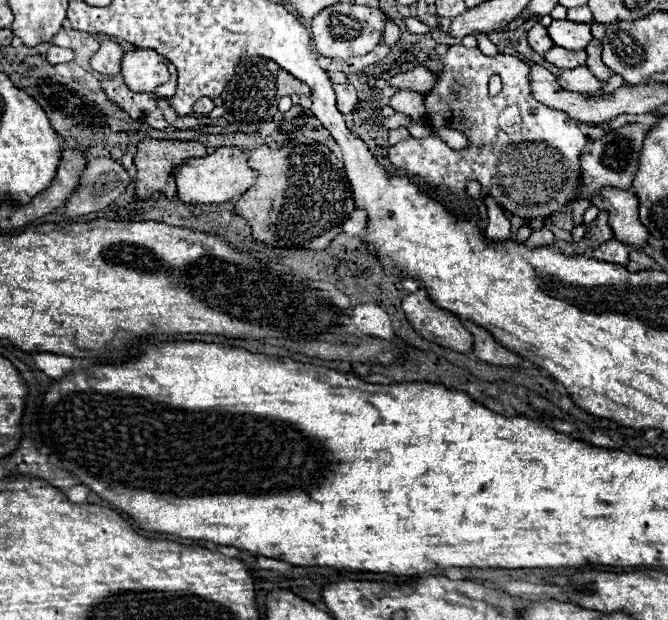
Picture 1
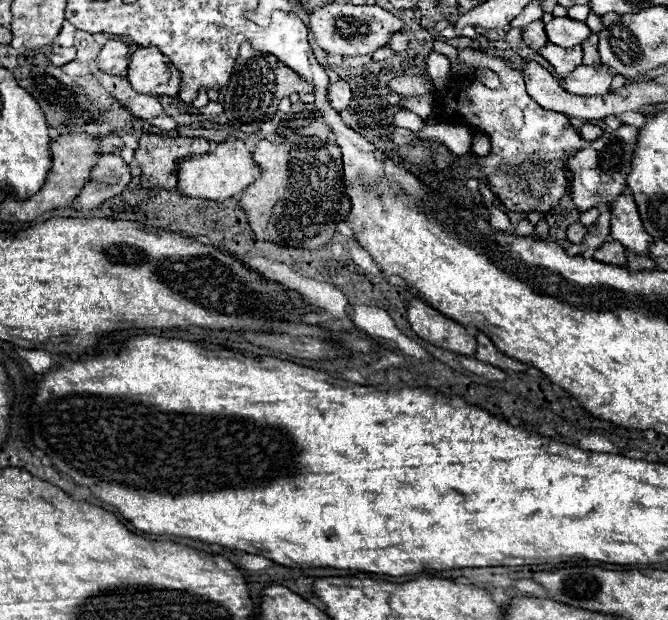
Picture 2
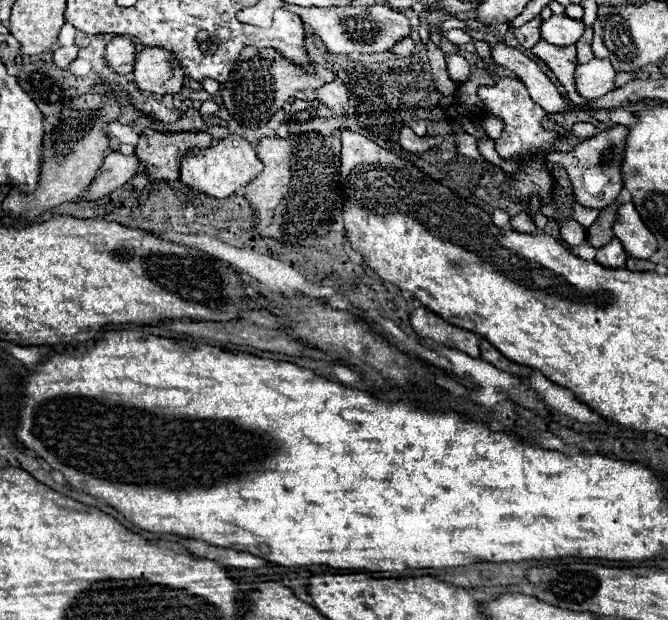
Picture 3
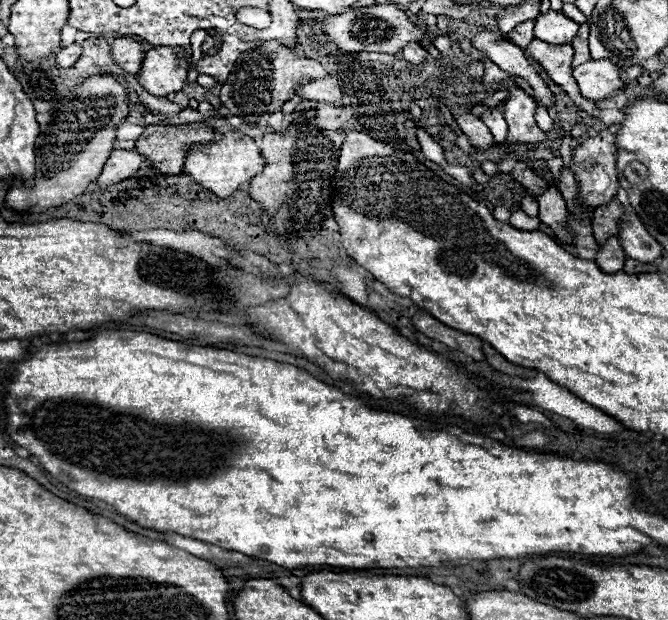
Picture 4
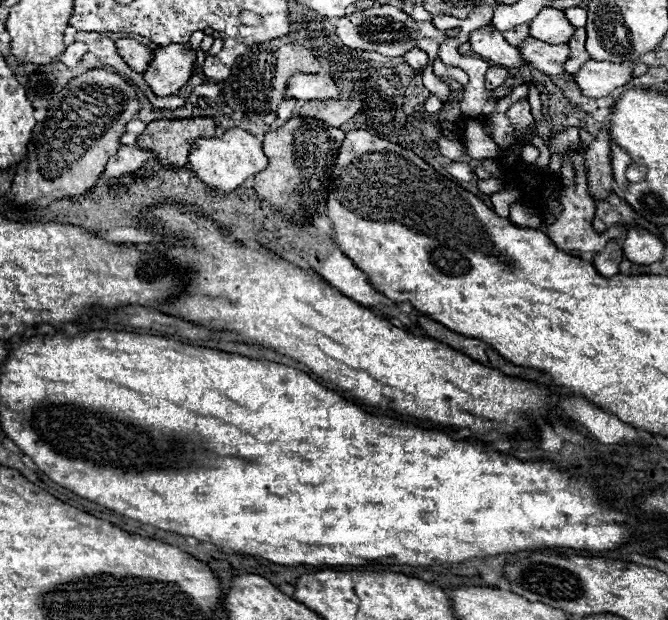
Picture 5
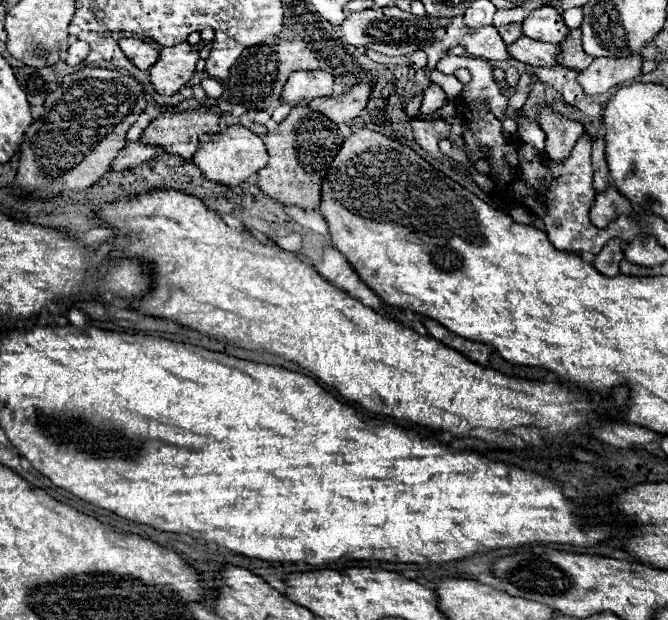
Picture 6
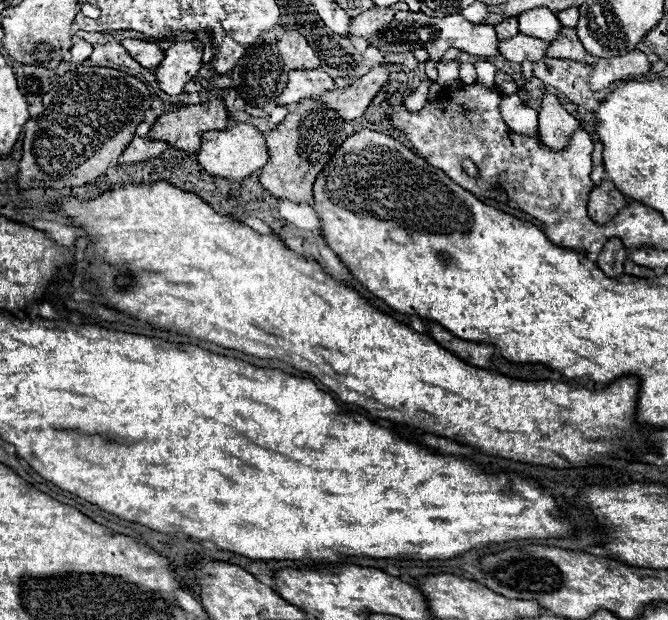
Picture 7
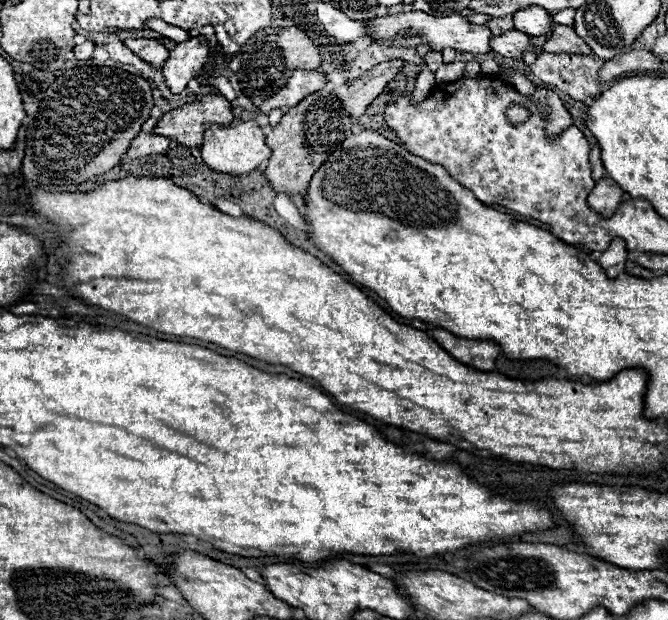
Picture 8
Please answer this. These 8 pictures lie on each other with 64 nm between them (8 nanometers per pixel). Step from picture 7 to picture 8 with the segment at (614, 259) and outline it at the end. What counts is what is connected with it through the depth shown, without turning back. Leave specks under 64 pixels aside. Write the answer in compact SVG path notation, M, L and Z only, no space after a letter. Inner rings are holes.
M616 238L616 240L612 240L610 248L602 252L602 256L598 258L598 264L604 268L604 272L608 274L608 278L616 278L618 274L624 272L626 260L628 260L626 244L624 244L624 240Z

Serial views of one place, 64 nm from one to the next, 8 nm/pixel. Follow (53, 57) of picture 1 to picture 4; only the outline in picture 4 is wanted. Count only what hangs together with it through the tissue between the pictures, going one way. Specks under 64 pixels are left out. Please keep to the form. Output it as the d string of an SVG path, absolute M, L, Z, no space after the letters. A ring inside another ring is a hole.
M70 44L66 48L62 48L58 54L56 54L56 62L62 66L62 68L70 68L76 64L76 60L82 56L82 46L80 44Z

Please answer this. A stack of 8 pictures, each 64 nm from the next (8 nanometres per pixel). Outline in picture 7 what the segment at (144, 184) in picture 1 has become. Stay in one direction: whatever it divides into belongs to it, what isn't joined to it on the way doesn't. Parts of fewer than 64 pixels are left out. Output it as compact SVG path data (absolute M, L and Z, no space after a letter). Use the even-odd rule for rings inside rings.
M210 96L210 100L202 104L186 106L158 116L148 136L154 140L168 140L168 144L174 148L196 152L200 148L202 132L224 130L228 122L230 116L224 100Z

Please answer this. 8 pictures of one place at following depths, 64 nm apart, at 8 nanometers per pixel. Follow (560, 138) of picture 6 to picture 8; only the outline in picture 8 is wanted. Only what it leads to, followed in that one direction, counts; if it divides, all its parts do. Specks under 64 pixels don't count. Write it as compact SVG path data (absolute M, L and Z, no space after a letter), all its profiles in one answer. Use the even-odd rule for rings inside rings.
M548 92L548 96L546 96L546 118L548 118L546 132L550 136L556 136L562 130L566 130L568 126L572 126L570 114L564 110L560 98L554 92Z

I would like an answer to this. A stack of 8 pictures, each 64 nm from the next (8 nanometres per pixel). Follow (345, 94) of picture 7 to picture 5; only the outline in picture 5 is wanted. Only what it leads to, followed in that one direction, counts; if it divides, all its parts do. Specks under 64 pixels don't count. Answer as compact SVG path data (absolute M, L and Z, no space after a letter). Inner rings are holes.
M350 96L350 98L340 98L340 100L300 102L296 108L296 114L304 118L318 118L318 120L324 120L332 128L340 128L350 118L354 118L360 112L360 108L362 108L362 98Z

